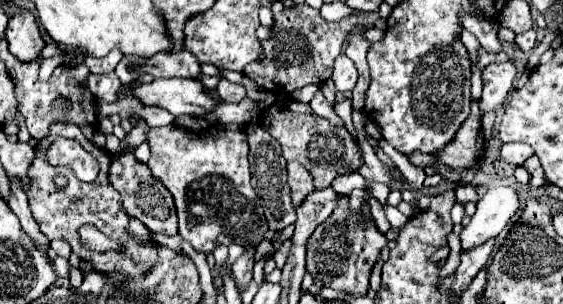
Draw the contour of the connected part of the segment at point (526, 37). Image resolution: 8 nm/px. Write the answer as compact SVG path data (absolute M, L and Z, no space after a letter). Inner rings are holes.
M528 30L528 32L522 32L516 36L516 46L522 48L524 52L532 50L536 46L536 32L534 30Z

